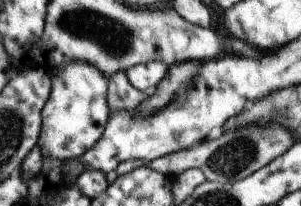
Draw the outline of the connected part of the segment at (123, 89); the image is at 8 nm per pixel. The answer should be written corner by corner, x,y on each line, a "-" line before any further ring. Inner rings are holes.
116,71
107,78
106,102
111,111
123,111
133,113
137,106
151,96
152,91
139,91
133,88
126,80
123,71

